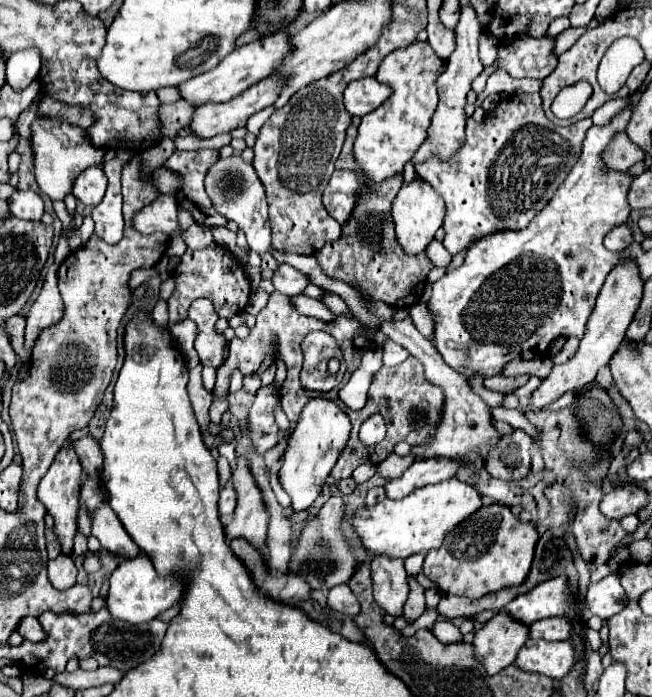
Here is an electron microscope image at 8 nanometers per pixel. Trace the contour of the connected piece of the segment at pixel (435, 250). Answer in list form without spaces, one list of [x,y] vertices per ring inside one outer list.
[[[432,241],[428,247],[426,247],[426,253],[430,257],[430,261],[434,263],[434,267],[448,267],[450,265],[450,257],[442,257],[442,243],[440,241]]]

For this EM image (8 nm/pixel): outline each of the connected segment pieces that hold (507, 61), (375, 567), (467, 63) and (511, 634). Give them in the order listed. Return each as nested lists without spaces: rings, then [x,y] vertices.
[[[554,37],[512,39],[500,45],[496,63],[510,77],[544,79],[554,71],[558,63],[558,55],[554,53]]]
[[[376,557],[372,559],[372,581],[374,581],[374,599],[384,609],[384,613],[400,617],[402,607],[408,599],[408,575],[404,571],[402,559]]]
[[[472,3],[460,5],[460,21],[454,27],[454,35],[456,35],[456,49],[448,57],[446,71],[436,81],[440,103],[438,103],[438,109],[436,109],[436,113],[432,117],[432,125],[428,129],[428,139],[416,151],[414,163],[424,161],[426,157],[432,157],[432,155],[438,155],[440,159],[448,159],[452,153],[458,151],[458,147],[462,145],[462,139],[464,139],[466,93],[470,91],[472,81],[484,71],[484,65],[482,65],[480,57],[478,57],[478,41],[480,41],[480,35],[482,35],[482,25],[480,25],[480,21],[476,17],[476,11],[472,7]]]
[[[500,611],[474,633],[474,657],[490,675],[496,675],[514,663],[516,653],[526,639],[528,627]]]

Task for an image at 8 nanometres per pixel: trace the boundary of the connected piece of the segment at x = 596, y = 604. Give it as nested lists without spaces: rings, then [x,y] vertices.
[[[608,575],[598,583],[590,583],[586,591],[586,607],[592,615],[598,615],[600,619],[610,619],[622,607],[626,607],[628,597],[626,591],[620,585],[618,575]]]

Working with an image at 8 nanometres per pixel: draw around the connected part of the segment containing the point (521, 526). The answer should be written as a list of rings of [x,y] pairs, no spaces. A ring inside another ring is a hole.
[[[494,503],[480,507],[470,519],[458,523],[458,527],[446,535],[442,547],[426,555],[424,573],[430,581],[440,583],[440,591],[446,595],[480,599],[486,593],[514,587],[526,579],[536,541],[538,531],[532,523],[522,523],[512,515],[510,507]]]

